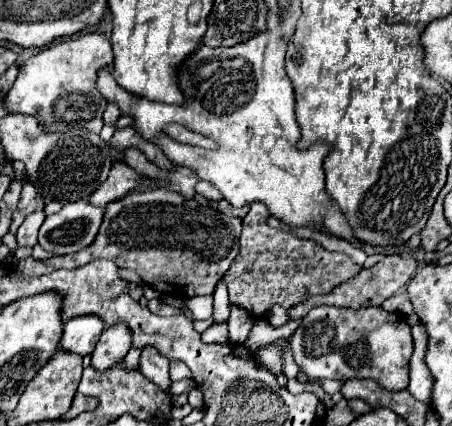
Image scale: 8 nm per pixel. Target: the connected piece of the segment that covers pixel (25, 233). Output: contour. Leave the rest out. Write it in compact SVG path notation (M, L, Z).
M36 210L26 216L26 220L22 222L22 226L16 232L18 246L34 246L36 244L36 236L38 236L38 230L40 230L44 218L46 218L44 210Z

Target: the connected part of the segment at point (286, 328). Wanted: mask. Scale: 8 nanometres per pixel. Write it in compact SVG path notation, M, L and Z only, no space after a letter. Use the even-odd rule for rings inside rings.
M268 320L266 322L256 322L252 332L250 332L250 336L248 336L248 340L244 342L244 346L250 352L256 352L260 346L272 344L278 338L290 338L296 332L296 328L300 326L300 322L302 320L294 320L294 322L288 322L288 324L280 326L280 328L274 328Z

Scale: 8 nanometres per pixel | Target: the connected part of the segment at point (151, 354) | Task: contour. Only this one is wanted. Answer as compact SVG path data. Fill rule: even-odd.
M144 348L142 358L140 358L140 372L152 380L160 390L168 392L170 390L170 360L166 356L160 356L156 348Z

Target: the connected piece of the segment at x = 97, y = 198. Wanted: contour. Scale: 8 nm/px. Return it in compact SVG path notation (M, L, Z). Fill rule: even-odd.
M116 162L114 168L110 170L110 180L102 184L102 188L98 188L92 196L90 202L98 204L98 206L106 206L116 198L126 196L130 190L138 188L140 184L148 184L148 180L134 172L130 166L126 166L124 162Z

